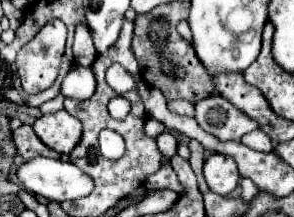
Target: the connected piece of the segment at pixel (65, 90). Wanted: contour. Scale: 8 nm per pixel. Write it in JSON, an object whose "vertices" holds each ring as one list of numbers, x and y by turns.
{"vertices":[[75,66,63,78,61,94,69,96,69,98,77,98,77,100,87,100,93,96,95,86,97,86,97,82,95,82,93,70,83,68,83,66]]}

